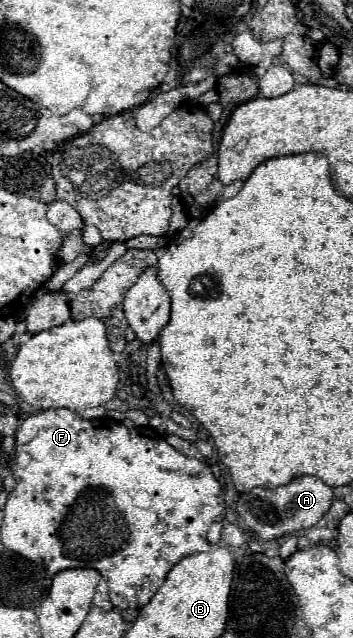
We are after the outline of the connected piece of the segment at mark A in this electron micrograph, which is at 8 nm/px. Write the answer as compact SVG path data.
M296 475L288 485L280 487L254 487L250 493L242 493L236 503L236 511L260 539L272 539L284 533L298 531L302 527L314 527L318 519L328 511L332 503L332 487L314 475Z

